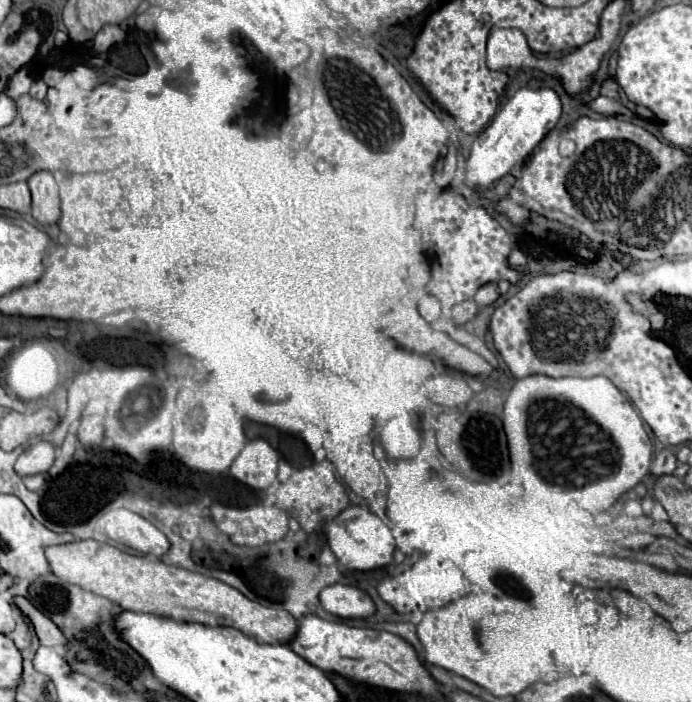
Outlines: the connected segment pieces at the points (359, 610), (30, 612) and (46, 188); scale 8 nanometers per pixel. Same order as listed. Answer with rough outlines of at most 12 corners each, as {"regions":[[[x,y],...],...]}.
{"regions":[[[332,584],[320,592],[326,612],[368,618],[372,598],[354,586]],[[16,598],[42,646],[64,646],[64,634],[28,600]],[[52,172],[28,180],[32,216],[54,226],[60,220],[58,182]]]}

